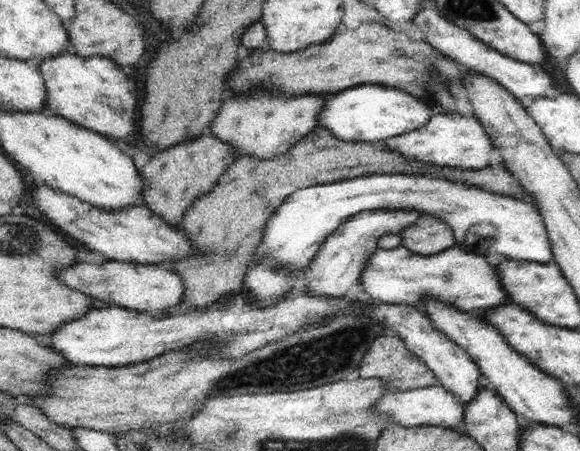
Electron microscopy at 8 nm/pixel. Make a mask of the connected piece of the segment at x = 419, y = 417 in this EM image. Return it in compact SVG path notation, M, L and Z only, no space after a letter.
M444 386L415 387L412 390L402 392L390 392L386 394L378 406L376 413L388 411L392 417L389 423L402 423L405 426L441 426L448 429L458 430L463 433L466 406L456 394L446 390Z

